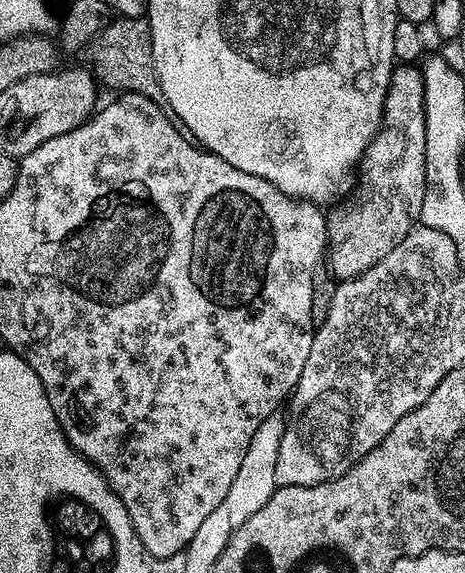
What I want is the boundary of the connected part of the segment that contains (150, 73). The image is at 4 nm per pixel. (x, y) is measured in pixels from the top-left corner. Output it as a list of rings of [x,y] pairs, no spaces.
[[[114,16],[93,38],[92,49],[91,72],[102,86],[110,85],[121,93],[138,93],[151,98],[156,98],[160,94],[161,84],[157,82],[157,72],[153,66],[149,23],[144,16]]]

